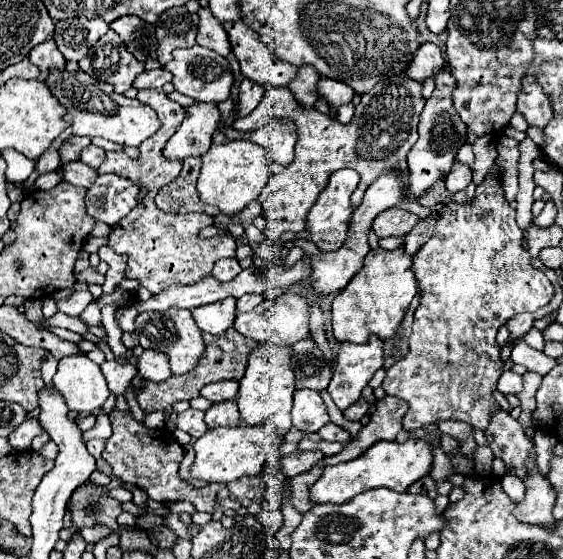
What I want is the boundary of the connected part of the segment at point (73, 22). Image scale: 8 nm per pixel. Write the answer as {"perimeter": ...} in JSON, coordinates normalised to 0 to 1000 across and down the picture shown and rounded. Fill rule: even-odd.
{"perimeter":[[[110,34],[99,41],[96,73],[117,109],[142,109],[156,95],[156,84],[167,81],[192,52],[195,45],[185,34]]]}

